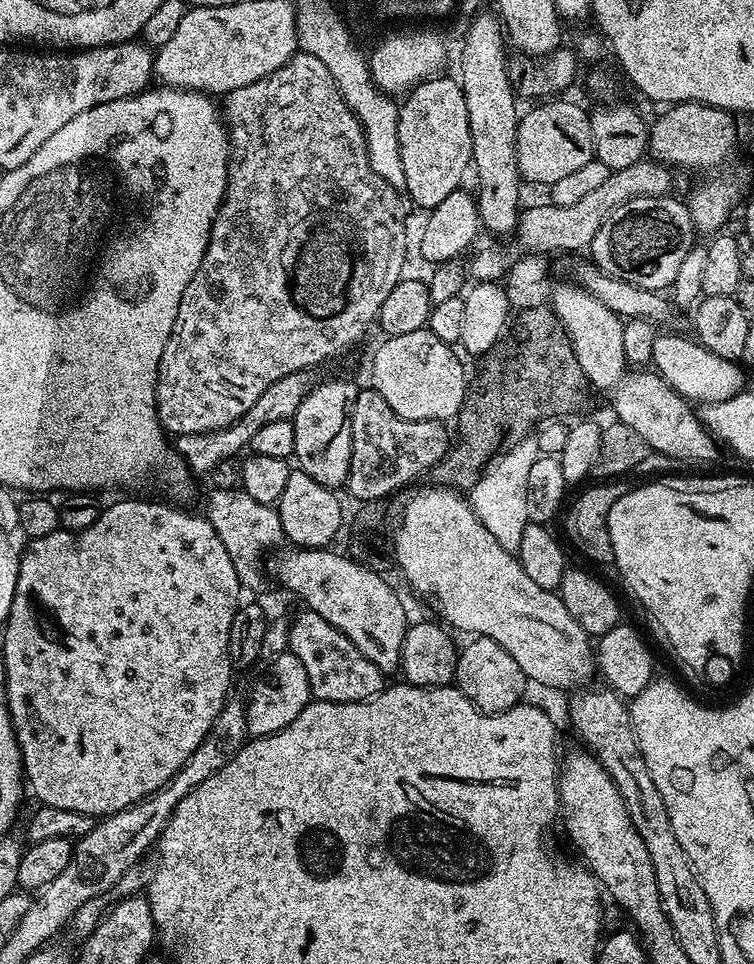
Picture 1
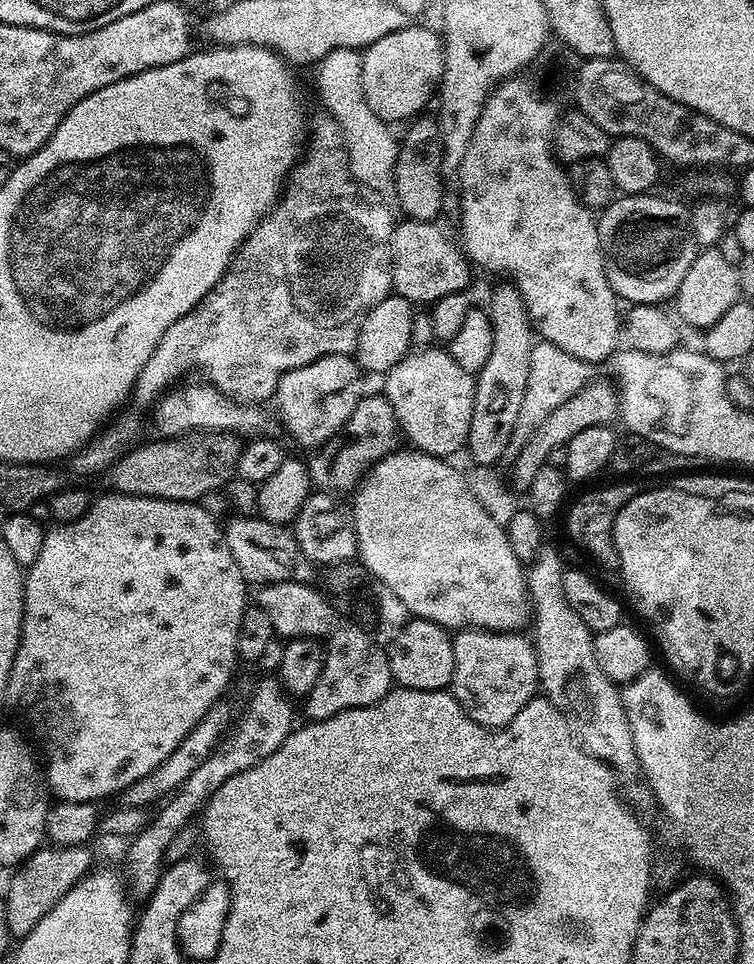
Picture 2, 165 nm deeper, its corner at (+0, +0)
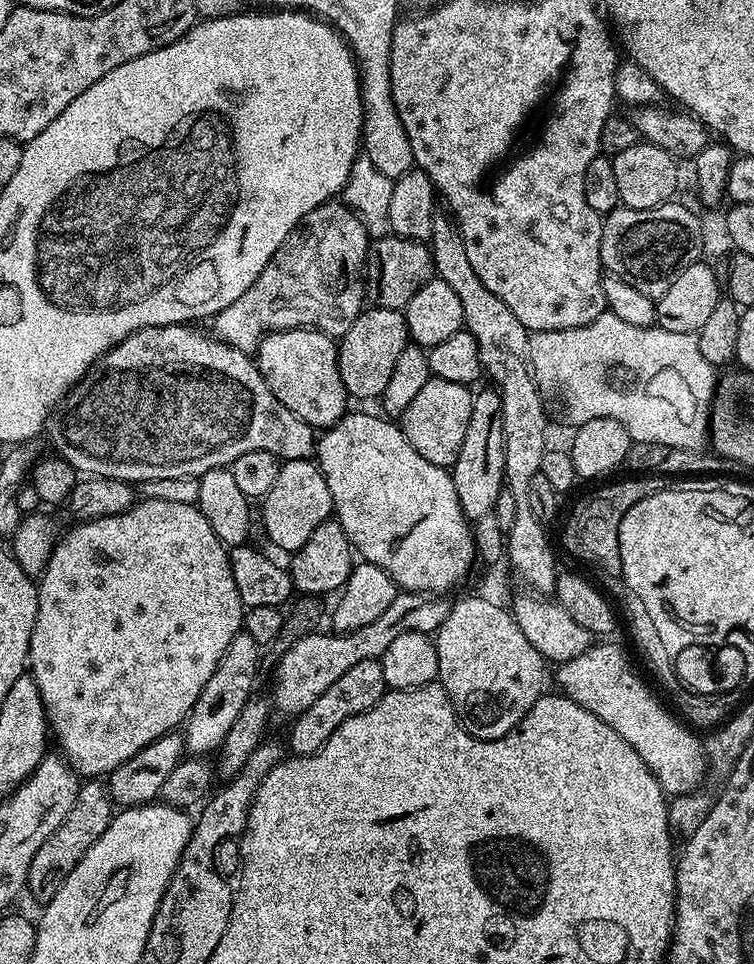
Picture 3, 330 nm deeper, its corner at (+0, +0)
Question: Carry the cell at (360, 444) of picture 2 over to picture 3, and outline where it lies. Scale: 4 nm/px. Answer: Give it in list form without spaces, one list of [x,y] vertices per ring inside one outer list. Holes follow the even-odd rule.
[[[171,324],[161,328],[143,328],[134,334],[130,334],[122,342],[118,342],[106,355],[100,357],[89,368],[88,373],[81,378],[68,391],[67,396],[52,409],[46,425],[46,436],[52,439],[55,455],[60,456],[77,473],[87,474],[89,477],[102,479],[116,479],[127,482],[139,482],[141,480],[157,480],[158,478],[182,478],[190,476],[199,478],[215,468],[227,468],[234,462],[234,458],[242,458],[242,454],[250,454],[250,450],[266,450],[266,454],[274,454],[277,460],[303,460],[311,457],[316,450],[317,433],[302,418],[290,414],[278,398],[270,390],[270,386],[264,381],[264,375],[256,367],[256,361],[249,353],[238,350],[234,346],[225,344],[215,335],[203,336],[199,327],[188,324]]]

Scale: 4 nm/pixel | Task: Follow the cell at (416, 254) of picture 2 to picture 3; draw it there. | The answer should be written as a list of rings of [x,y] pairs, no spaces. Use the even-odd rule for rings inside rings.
[[[391,234],[372,240],[366,261],[366,300],[373,308],[404,309],[426,281],[433,279],[432,254],[427,243]]]

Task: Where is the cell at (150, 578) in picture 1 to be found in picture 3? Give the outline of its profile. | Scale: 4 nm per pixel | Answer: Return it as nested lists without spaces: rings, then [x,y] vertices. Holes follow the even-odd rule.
[[[140,498],[124,512],[73,524],[73,528],[65,536],[63,533],[57,539],[50,554],[50,562],[38,577],[38,614],[34,618],[34,630],[30,634],[26,668],[41,695],[47,727],[53,737],[56,735],[61,748],[59,751],[73,772],[80,778],[104,778],[118,766],[122,766],[122,762],[134,758],[138,750],[150,746],[150,742],[183,725],[198,694],[202,694],[202,686],[210,682],[210,674],[214,674],[226,646],[230,646],[233,638],[242,631],[246,609],[242,598],[238,598],[234,574],[230,574],[229,549],[220,541],[218,534],[210,530],[210,522],[206,522],[196,504]]]

